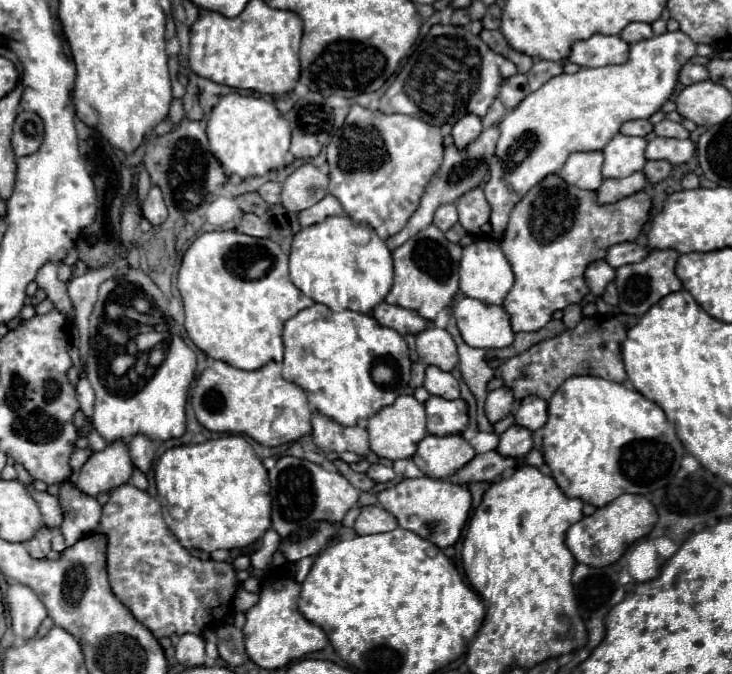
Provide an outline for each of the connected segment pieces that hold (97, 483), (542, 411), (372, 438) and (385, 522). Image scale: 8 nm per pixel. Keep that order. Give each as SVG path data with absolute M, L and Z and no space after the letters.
M115 440L107 444L105 450L93 452L73 480L81 492L97 496L99 492L109 492L121 484L127 484L131 474L133 464L127 444L123 440Z
M525 396L515 410L515 418L519 426L525 426L535 432L547 422L547 402L537 396Z
M399 396L391 406L385 406L381 412L367 420L369 446L371 450L389 460L411 458L417 452L417 444L427 436L425 428L425 406L417 402L413 396Z
M365 506L365 508L361 508L361 514L357 516L353 528L359 536L391 532L397 528L397 520L393 514L389 514L381 506Z

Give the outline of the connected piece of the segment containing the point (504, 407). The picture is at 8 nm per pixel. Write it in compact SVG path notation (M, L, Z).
M501 386L489 392L487 402L485 402L485 412L487 412L487 418L495 424L497 420L505 418L513 410L513 406L515 406L515 396L511 394L511 388Z

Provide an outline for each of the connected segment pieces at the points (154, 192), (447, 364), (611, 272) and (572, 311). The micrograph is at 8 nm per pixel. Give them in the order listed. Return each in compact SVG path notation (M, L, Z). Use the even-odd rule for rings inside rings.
M151 186L149 194L145 198L145 204L143 204L143 216L151 224L163 224L167 220L167 206L163 202L159 186Z
M429 326L417 336L417 354L425 366L437 366L447 372L451 372L459 360L451 334L437 326Z
M599 260L599 262L593 262L589 268L587 268L587 284L589 284L589 290L595 294L595 296L601 296L605 286L615 278L615 268L611 268L605 260Z
M575 304L575 306L567 306L565 308L565 316L563 316L563 322L567 328L575 328L577 322L583 318L581 314L581 304Z

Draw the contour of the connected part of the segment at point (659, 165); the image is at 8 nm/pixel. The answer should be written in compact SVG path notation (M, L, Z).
M651 160L645 164L643 172L647 174L649 178L649 184L657 184L661 180L665 180L671 172L671 164L669 162L663 162L663 160Z

